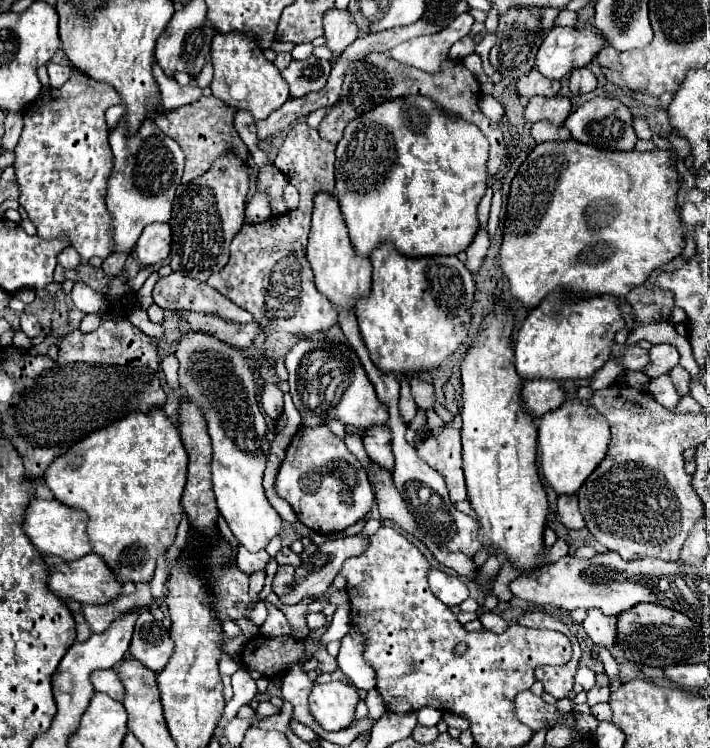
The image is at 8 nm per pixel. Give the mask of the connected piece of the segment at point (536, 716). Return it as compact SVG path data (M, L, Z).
M524 690L516 696L516 716L522 724L530 726L534 732L538 732L544 726L554 726L558 722L568 722L574 728L574 722L570 714L558 714L554 706L546 704L540 696L534 696L530 690Z

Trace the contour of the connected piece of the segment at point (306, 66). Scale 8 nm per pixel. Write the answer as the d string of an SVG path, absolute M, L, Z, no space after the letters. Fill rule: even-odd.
M314 56L306 60L292 60L288 68L282 70L282 78L290 84L290 96L302 98L308 92L318 92L326 86L330 76L330 62L318 60Z

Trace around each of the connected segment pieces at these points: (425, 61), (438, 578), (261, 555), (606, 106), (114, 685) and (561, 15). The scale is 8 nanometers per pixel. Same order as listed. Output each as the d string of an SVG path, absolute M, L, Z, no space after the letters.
M462 14L452 22L452 26L444 28L442 32L432 36L418 36L408 42L402 42L400 46L394 47L394 50L390 50L390 54L394 60L402 64L420 68L428 74L436 74L442 62L448 60L450 46L458 42L462 36L470 34L472 24L474 18L470 14Z
M430 570L428 582L434 596L446 606L460 606L468 598L468 588L464 582L460 582L458 576L448 576L440 570Z
M244 546L238 548L238 556L236 556L236 562L238 562L238 568L244 572L244 574L252 574L252 572L258 572L258 570L264 570L266 564L270 562L270 556L266 550L260 550L256 554L248 552Z
M592 98L578 110L574 110L564 126L572 132L572 138L590 146L602 146L610 150L632 150L636 144L636 134L632 128L632 114L630 110L616 98Z
M114 668L110 670L98 670L92 674L92 684L94 684L94 690L96 692L104 692L108 694L110 698L114 700L124 700L124 686L116 674Z
M560 10L554 20L554 26L576 26L576 12Z

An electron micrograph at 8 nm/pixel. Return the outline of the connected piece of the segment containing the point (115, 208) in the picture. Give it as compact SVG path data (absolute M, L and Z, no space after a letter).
M122 118L118 126L110 130L110 146L114 152L114 170L108 182L106 204L112 214L114 248L116 252L132 252L144 226L170 220L174 194L184 172L184 152L178 142L160 132L152 118L140 126L140 134L136 134L136 138L128 138L128 134L124 134Z

